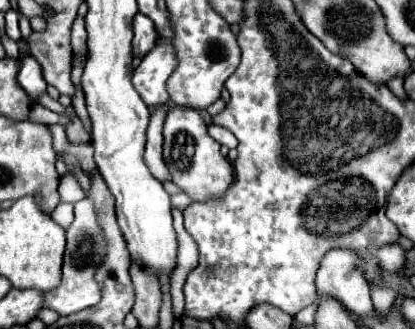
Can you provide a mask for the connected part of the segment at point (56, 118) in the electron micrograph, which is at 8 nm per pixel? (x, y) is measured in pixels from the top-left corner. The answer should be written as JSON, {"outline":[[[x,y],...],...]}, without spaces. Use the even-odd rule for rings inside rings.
{"outline":[[[36,103],[31,107],[28,119],[47,126],[60,124],[63,125],[63,127],[67,127],[67,123],[69,123],[69,117],[67,115],[59,115],[47,108],[37,108]]]}

